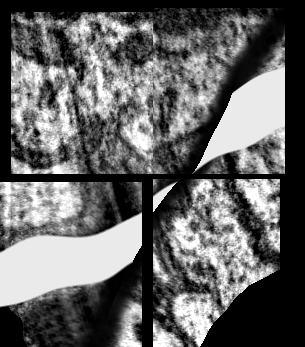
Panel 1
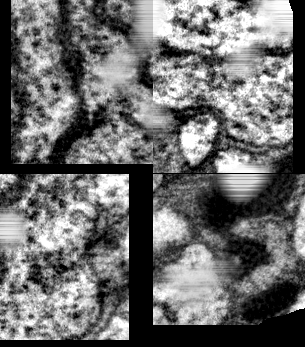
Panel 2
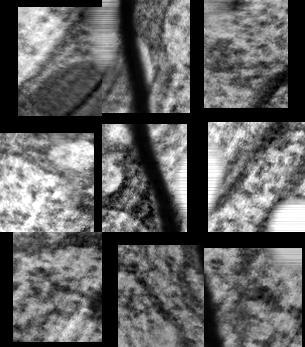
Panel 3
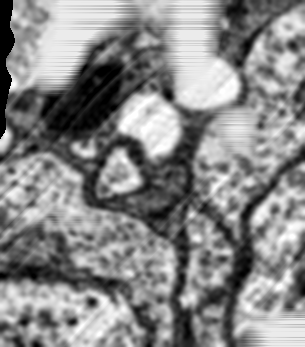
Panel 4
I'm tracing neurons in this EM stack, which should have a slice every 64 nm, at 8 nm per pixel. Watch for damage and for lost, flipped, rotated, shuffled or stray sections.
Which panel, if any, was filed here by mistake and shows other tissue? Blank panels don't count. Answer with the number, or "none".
none

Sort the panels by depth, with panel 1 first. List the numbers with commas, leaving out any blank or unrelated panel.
1, 2, 3, 4

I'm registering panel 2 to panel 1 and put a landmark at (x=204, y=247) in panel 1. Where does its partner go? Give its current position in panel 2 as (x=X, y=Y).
(x=258, y=115)

